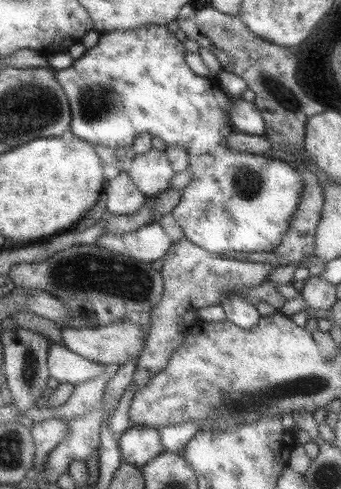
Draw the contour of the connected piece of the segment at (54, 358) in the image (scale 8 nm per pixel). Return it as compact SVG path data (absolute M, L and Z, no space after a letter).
M53 343L50 369L52 376L60 383L67 382L75 385L88 379L95 379L106 372L103 364L85 359L61 343Z

